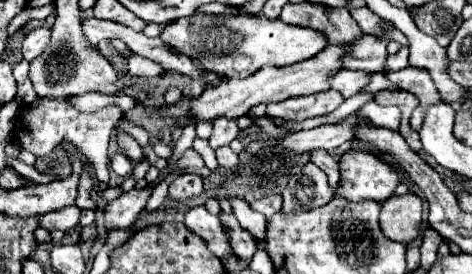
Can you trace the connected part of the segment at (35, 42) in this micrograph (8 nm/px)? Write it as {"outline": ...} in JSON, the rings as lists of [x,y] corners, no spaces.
{"outline":[[[40,26],[32,30],[30,34],[26,34],[26,40],[22,44],[22,54],[28,62],[46,50],[46,46],[50,44],[50,32],[52,32],[50,26]]]}

